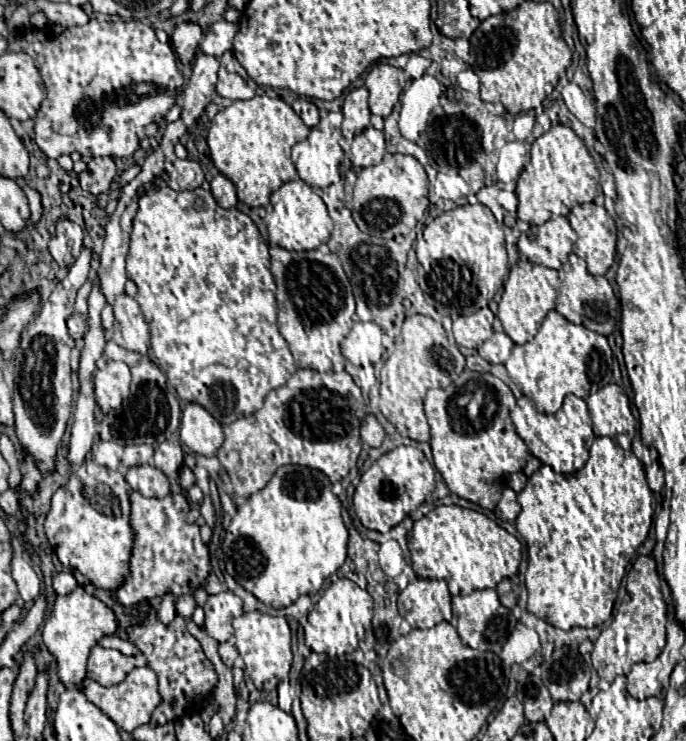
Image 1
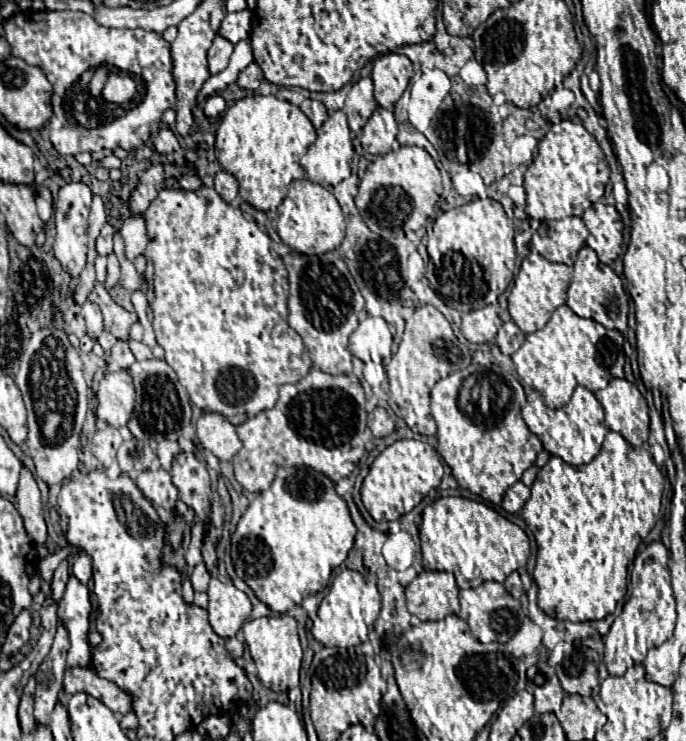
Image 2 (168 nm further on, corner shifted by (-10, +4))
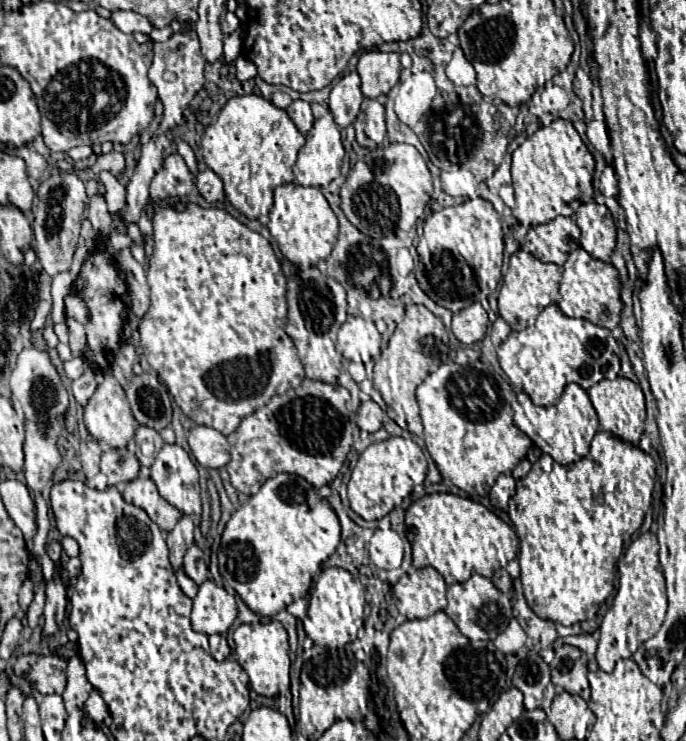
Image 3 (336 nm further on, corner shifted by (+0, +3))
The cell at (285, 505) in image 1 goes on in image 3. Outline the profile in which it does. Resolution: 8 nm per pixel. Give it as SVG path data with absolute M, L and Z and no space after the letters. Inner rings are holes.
M276 474L268 478L258 494L250 496L228 520L222 544L220 544L220 574L230 584L246 606L262 616L274 616L290 602L308 594L314 572L318 574L322 564L336 552L340 544L340 522L328 500L318 498L314 486L296 474Z

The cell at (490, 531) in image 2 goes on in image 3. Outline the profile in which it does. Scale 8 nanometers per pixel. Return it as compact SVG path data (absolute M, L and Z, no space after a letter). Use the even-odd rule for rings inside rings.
M426 494L416 500L406 510L406 536L412 544L414 568L436 568L447 585L466 582L472 574L492 578L504 562L514 560L518 554L518 536L512 526L480 502L454 494ZM500 540L510 540L510 548Z

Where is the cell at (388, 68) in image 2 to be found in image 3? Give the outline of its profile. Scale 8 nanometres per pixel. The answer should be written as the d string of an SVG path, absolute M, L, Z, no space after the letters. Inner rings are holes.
M370 50L370 52L364 52L360 56L360 62L358 62L358 74L362 78L362 94L366 98L378 98L380 94L388 94L390 88L398 82L398 76L400 76L400 54L384 54L380 50Z

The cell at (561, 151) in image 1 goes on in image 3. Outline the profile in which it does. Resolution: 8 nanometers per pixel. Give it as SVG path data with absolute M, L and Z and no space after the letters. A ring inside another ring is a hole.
M554 120L550 126L540 128L512 154L512 186L516 192L516 206L512 208L516 220L524 226L544 224L556 216L574 216L580 204L592 202L592 178L594 178L594 156L574 130L568 120Z

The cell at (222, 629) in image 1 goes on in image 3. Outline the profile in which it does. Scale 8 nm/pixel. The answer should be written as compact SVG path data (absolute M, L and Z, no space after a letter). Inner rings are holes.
M206 580L198 586L198 594L192 606L192 630L202 634L226 634L236 620L238 608L232 594L222 586Z

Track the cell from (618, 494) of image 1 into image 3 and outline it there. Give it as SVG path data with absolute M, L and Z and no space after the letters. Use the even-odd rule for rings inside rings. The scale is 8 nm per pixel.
M596 432L588 456L570 466L556 464L548 454L542 454L524 480L516 484L516 496L508 504L510 520L514 522L520 538L520 580L528 606L536 616L572 626L582 620L592 620L602 602L614 590L616 562L622 556L624 538L634 534L644 520L652 501L652 488L656 478L656 464L652 456L644 454L638 446L632 446L610 432Z

